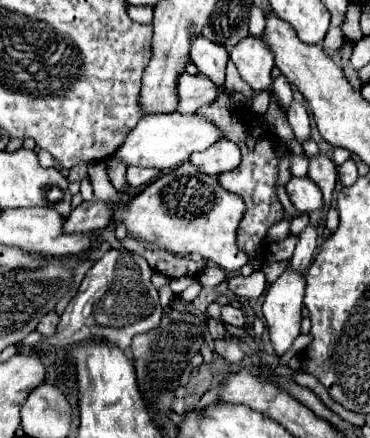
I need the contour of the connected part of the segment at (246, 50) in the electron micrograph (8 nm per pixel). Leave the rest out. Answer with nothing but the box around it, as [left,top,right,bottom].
[231,38,273,90]

